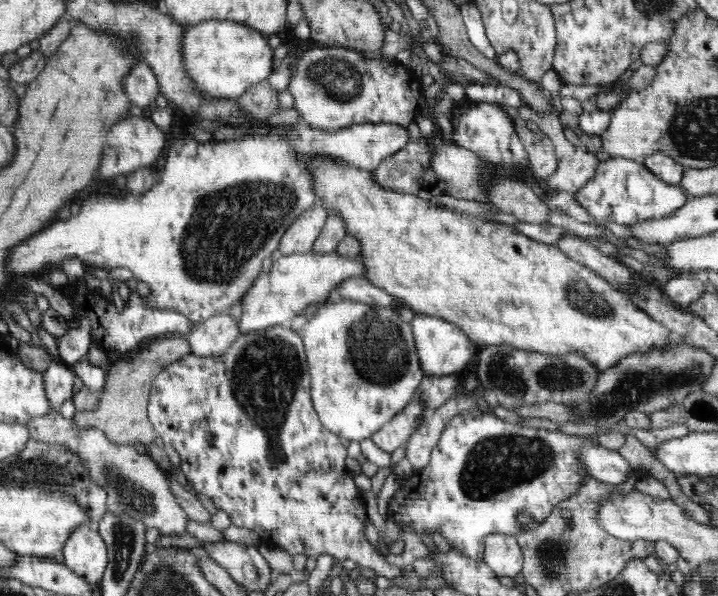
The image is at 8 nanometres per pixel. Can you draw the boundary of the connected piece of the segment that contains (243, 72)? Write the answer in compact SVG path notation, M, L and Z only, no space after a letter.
M205 20L197 23L194 26L190 26L188 30L184 30L184 34L182 34L182 49L179 50L179 54L183 56L183 69L187 72L187 77L190 78L191 83L195 84L195 91L199 92L199 95L202 98L207 99L236 99L245 94L249 89L251 89L254 85L262 83L266 81L271 73L273 72L273 62L274 62L274 49L270 47L268 43L268 38L264 37L262 33L258 33L252 29L252 27L248 27L242 23L230 22L230 20Z

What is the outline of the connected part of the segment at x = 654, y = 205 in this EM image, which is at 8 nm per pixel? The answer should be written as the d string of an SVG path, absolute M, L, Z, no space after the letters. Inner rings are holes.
M610 157L598 163L595 175L578 192L578 202L591 218L608 220L630 226L634 223L664 219L689 199L682 187L658 179L642 161L624 157Z

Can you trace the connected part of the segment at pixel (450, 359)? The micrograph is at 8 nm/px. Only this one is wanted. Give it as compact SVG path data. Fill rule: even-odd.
M415 314L410 326L415 340L415 354L418 355L423 374L446 376L462 373L475 361L475 344L468 339L467 334L460 327L451 322L435 316Z

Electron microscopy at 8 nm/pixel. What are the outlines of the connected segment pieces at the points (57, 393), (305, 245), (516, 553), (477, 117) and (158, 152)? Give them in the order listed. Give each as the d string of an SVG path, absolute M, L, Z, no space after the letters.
M53 361L50 368L42 372L46 399L50 401L50 405L54 407L54 410L60 409L65 400L72 398L74 376L75 372L69 365L57 361Z
M316 205L304 211L287 229L280 240L279 250L283 255L308 253L320 234L327 219L324 208Z
M490 532L485 537L483 562L496 577L512 578L523 570L523 553L516 538L502 532Z
M478 103L472 104L466 112L456 118L454 124L454 143L464 147L485 160L496 161L497 164L504 165L505 169L510 169L511 165L524 166L529 160L522 141L515 130L515 123L506 113L503 106L498 104Z
M130 116L114 124L106 139L98 170L96 170L102 182L114 181L117 176L128 176L133 170L139 168L150 167L158 170L164 159L166 134L152 120L144 116Z

